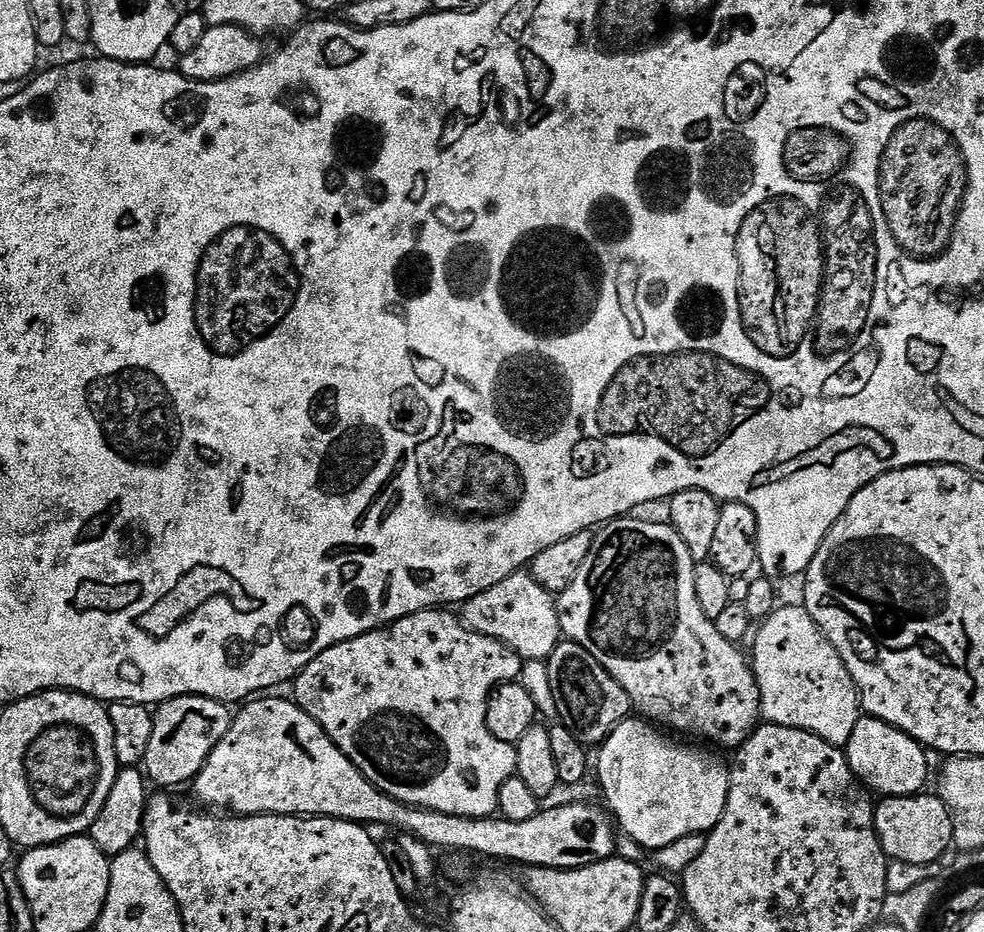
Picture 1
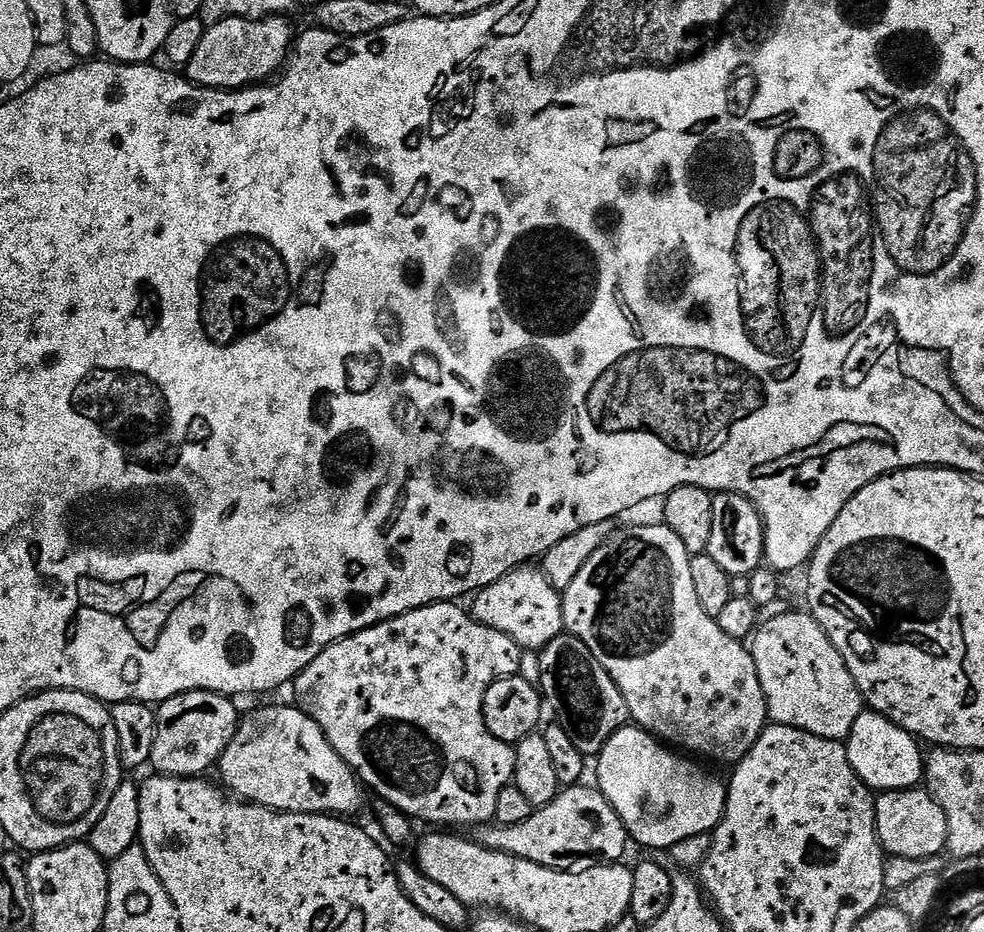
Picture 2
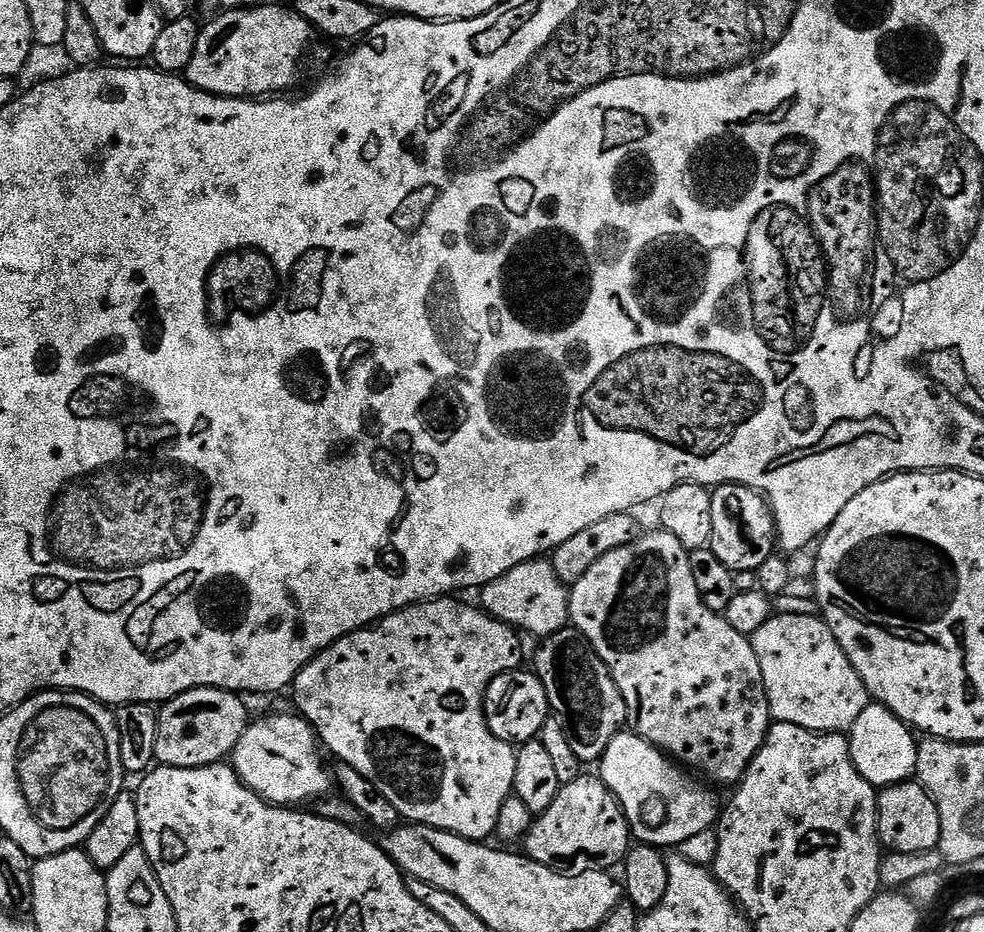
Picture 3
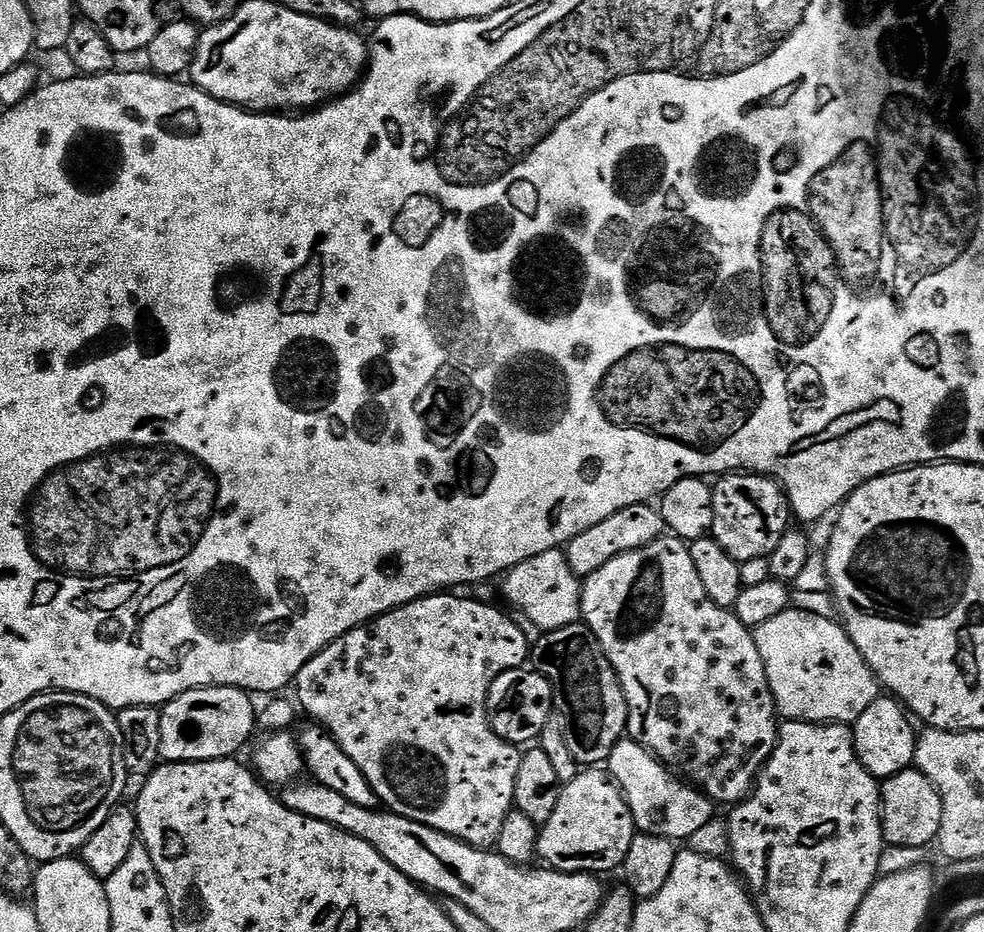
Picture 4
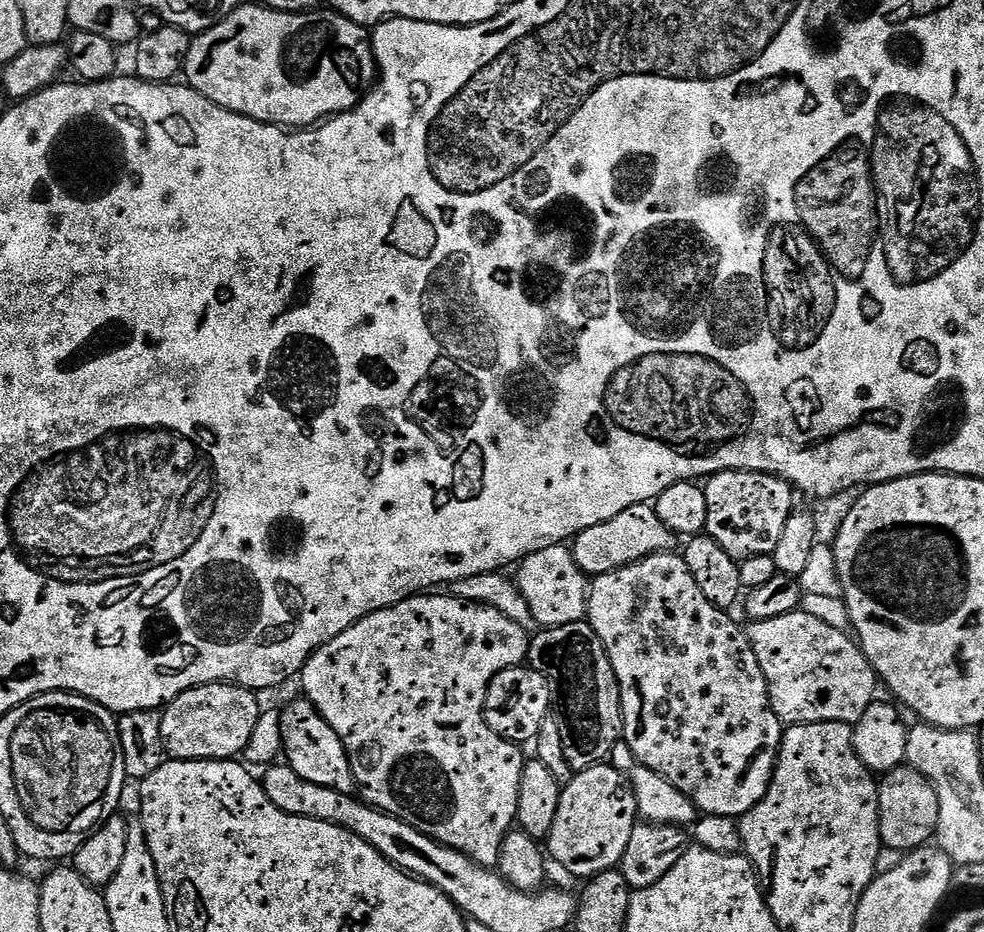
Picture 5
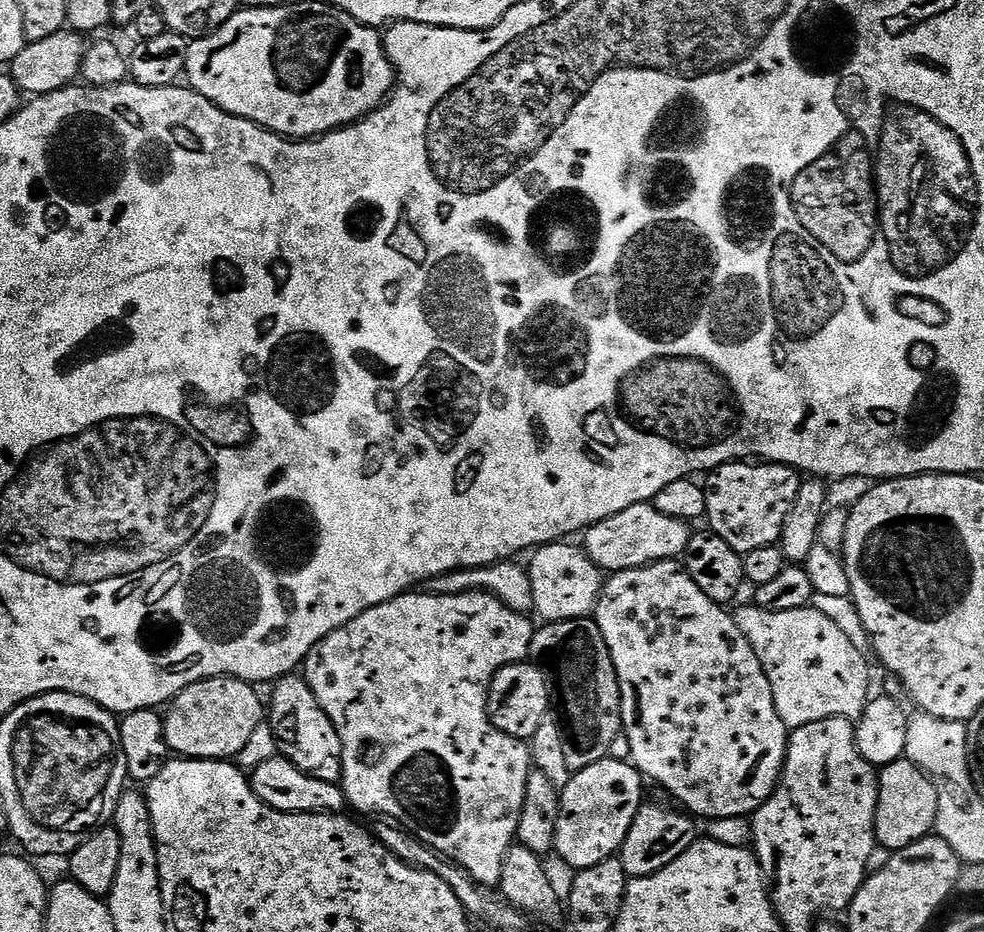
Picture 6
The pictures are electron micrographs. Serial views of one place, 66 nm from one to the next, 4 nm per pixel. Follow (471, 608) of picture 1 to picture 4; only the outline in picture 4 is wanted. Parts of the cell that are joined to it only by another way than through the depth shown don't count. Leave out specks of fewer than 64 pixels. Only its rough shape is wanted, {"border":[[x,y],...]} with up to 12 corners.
{"border":[[555,548],[503,577],[541,633],[581,619],[581,577]]}

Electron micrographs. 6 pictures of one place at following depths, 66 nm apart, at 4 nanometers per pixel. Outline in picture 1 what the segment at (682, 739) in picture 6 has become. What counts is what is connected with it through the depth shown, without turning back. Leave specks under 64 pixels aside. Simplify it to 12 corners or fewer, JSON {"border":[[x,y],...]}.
{"border":[[671,524],[597,527],[561,633],[643,719],[735,750],[749,657]]}

